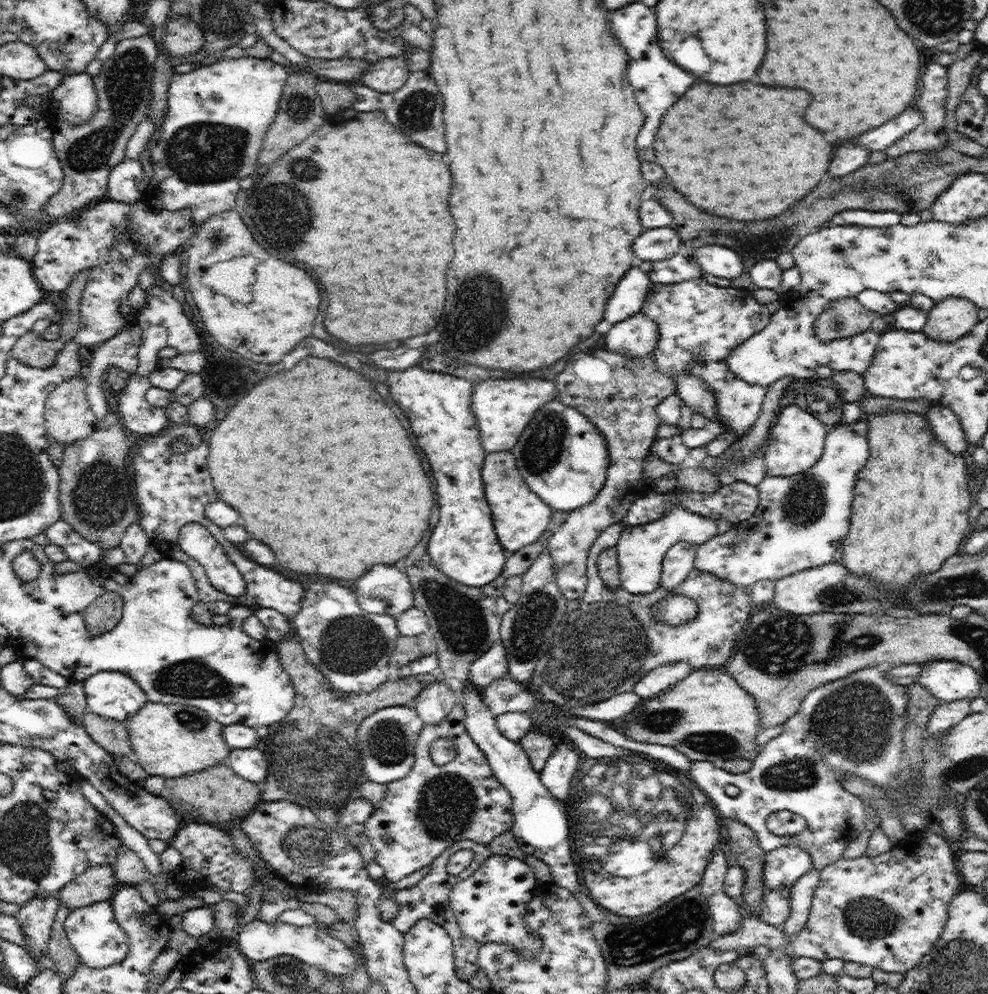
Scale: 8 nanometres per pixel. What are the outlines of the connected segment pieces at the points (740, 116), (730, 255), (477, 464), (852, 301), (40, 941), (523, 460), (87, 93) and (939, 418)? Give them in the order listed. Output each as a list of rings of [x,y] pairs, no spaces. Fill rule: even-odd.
[[[710,82],[694,84],[664,114],[654,140],[656,158],[674,188],[706,212],[736,220],[778,216],[818,186],[834,156],[834,146],[824,140],[822,132],[804,122],[804,108],[808,104],[810,92],[800,88],[768,88],[752,82],[732,86],[716,86]]]
[[[697,244],[693,252],[695,262],[701,266],[703,272],[728,278],[738,278],[744,272],[744,261],[734,250],[718,245]]]
[[[412,366],[408,370],[390,372],[388,374],[390,384],[390,396],[394,402],[406,412],[406,416],[412,422],[412,432],[416,434],[418,444],[426,452],[432,468],[434,478],[438,484],[438,496],[440,496],[440,522],[432,532],[428,554],[430,560],[438,570],[442,570],[446,576],[454,578],[460,584],[466,586],[484,586],[501,575],[505,565],[506,550],[496,538],[494,525],[492,524],[493,514],[489,507],[482,478],[482,465],[487,452],[480,442],[480,429],[472,408],[472,384],[464,378],[458,378],[456,374],[438,373],[428,371],[420,366]]]
[[[855,297],[830,302],[826,311],[814,323],[815,335],[822,342],[865,333],[872,328],[875,312],[864,308]]]
[[[59,893],[44,896],[39,894],[23,904],[15,914],[20,923],[20,929],[25,934],[27,950],[31,959],[36,962],[38,972],[41,970],[38,964],[41,964],[41,958],[48,951],[47,944],[59,906]]]
[[[557,398],[542,406],[522,431],[522,436],[512,449],[518,470],[526,484],[548,506],[569,513],[581,506],[590,504],[604,486],[609,464],[609,450],[602,433],[593,422],[583,413],[571,406],[562,404]]]
[[[84,72],[66,74],[61,85],[50,94],[48,104],[52,115],[63,118],[72,124],[90,120],[99,108],[98,95],[93,78]]]
[[[932,405],[924,416],[932,432],[936,434],[938,442],[944,444],[946,450],[957,455],[968,456],[966,452],[968,445],[966,445],[961,420],[950,407]]]

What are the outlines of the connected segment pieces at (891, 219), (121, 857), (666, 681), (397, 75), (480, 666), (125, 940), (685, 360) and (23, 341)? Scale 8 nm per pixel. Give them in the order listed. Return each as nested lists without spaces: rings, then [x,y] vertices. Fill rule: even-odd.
[[[846,210],[830,220],[833,225],[859,225],[868,227],[890,227],[901,222],[901,215],[891,211]]]
[[[124,843],[118,847],[116,862],[113,862],[114,874],[120,885],[138,886],[150,879],[151,872],[144,861]]]
[[[684,661],[658,666],[658,669],[650,671],[648,675],[638,680],[633,687],[633,692],[643,699],[658,696],[688,677],[692,672],[692,666]]]
[[[403,56],[381,58],[363,74],[363,84],[388,94],[400,90],[409,77],[409,68]]]
[[[496,642],[488,648],[475,662],[470,665],[472,685],[479,690],[488,687],[490,683],[509,675],[506,648],[501,642]]]
[[[110,900],[95,902],[70,911],[65,921],[65,932],[81,963],[90,968],[117,965],[126,958],[130,950],[130,936],[118,925]]]
[[[693,278],[684,282],[670,283],[656,286],[656,294],[648,294],[648,299],[644,302],[641,312],[649,316],[658,325],[658,342],[652,352],[657,369],[667,374],[675,381],[679,374],[689,372],[701,378],[714,393],[717,400],[717,422],[723,428],[723,432],[733,430],[737,432],[738,438],[744,436],[744,432],[749,432],[754,422],[760,416],[762,400],[766,396],[766,387],[750,384],[738,378],[731,372],[726,359],[730,353],[740,346],[753,334],[764,330],[770,322],[772,315],[768,311],[767,305],[762,305],[754,299],[753,292],[744,288],[736,288],[730,285],[728,288],[709,284],[701,278]]]
[[[30,330],[18,338],[11,354],[28,366],[45,368],[56,362],[58,353],[66,344],[66,336],[56,340],[46,340],[41,334]]]

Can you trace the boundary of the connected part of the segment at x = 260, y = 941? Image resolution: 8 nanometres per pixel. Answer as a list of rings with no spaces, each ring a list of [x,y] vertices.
[[[280,917],[274,923],[266,923],[260,921],[260,918],[254,918],[239,931],[235,943],[250,962],[268,960],[286,953],[302,962],[317,966],[329,974],[344,977],[352,974],[352,971],[356,970],[359,965],[359,956],[356,952],[342,940],[328,934],[326,930],[312,926],[299,928],[292,926],[292,924],[284,924]]]

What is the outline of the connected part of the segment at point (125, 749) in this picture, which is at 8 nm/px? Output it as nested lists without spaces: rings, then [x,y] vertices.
[[[88,709],[84,714],[83,726],[90,738],[107,750],[113,758],[127,755],[132,757],[133,748],[125,723],[103,718]]]

